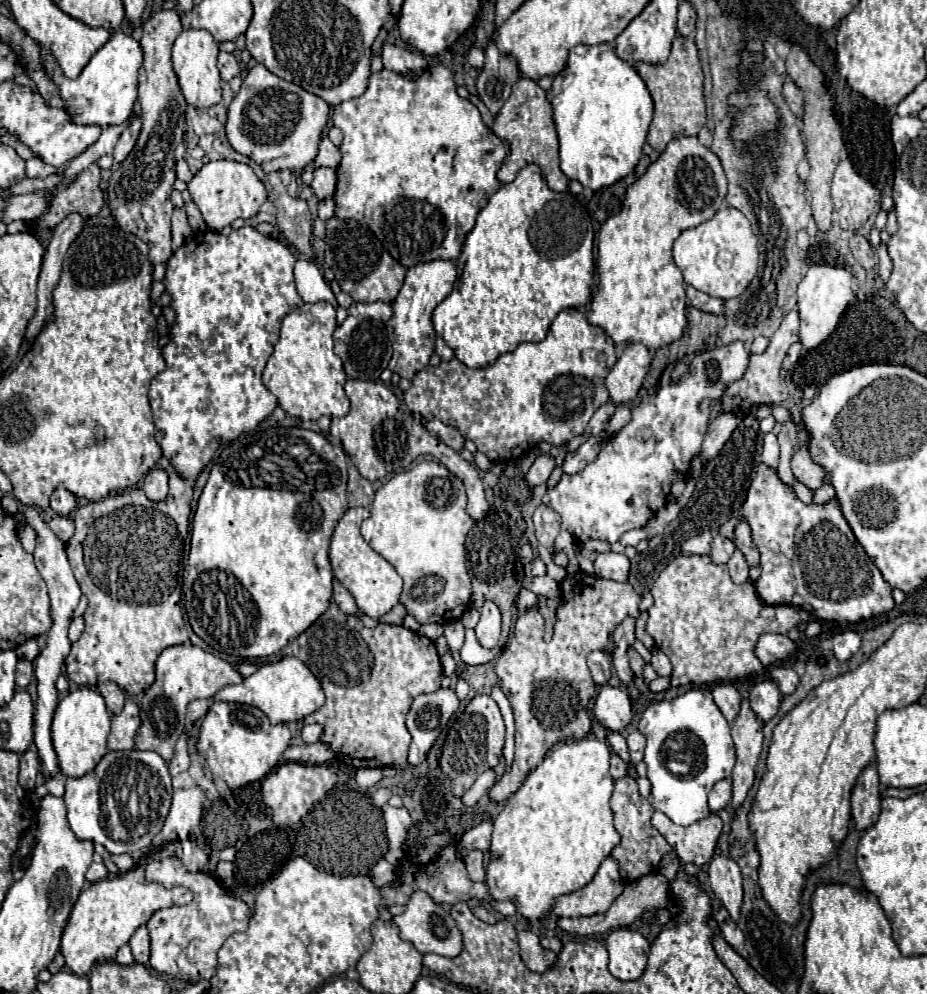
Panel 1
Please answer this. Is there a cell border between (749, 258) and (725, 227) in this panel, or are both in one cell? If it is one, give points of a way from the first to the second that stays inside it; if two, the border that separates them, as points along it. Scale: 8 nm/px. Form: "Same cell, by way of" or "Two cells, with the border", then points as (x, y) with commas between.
Same cell, by way of (739, 242)

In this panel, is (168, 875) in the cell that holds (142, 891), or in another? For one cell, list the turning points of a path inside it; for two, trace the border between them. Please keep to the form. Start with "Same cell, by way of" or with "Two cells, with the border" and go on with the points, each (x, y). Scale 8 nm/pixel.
Two cells, with the border (185, 886), (174, 886), (174, 888), (165, 888), (162, 883), (154, 881), (148, 882), (146, 880), (147, 866)

